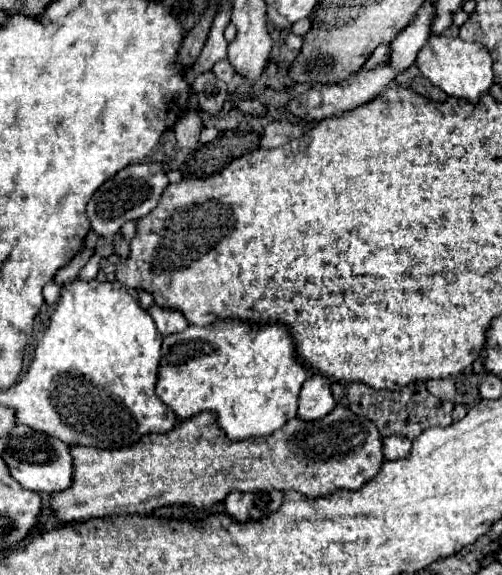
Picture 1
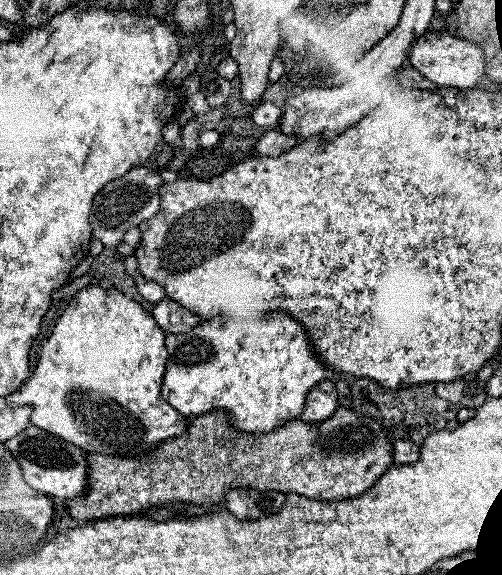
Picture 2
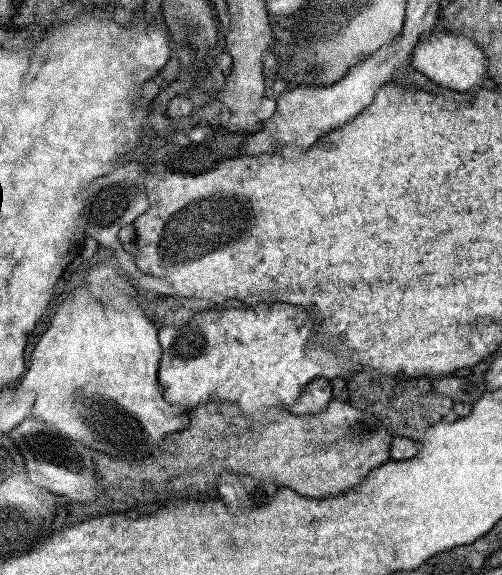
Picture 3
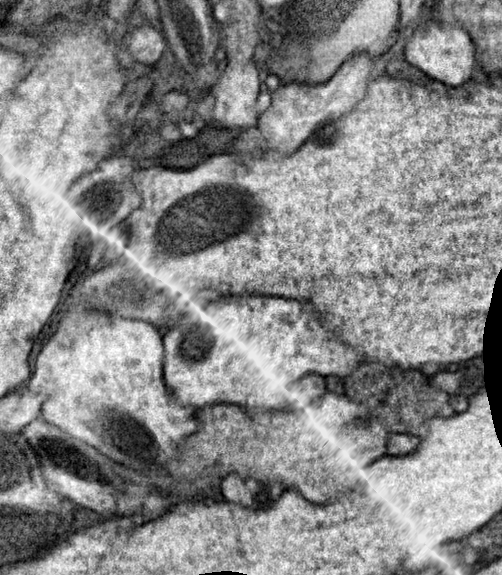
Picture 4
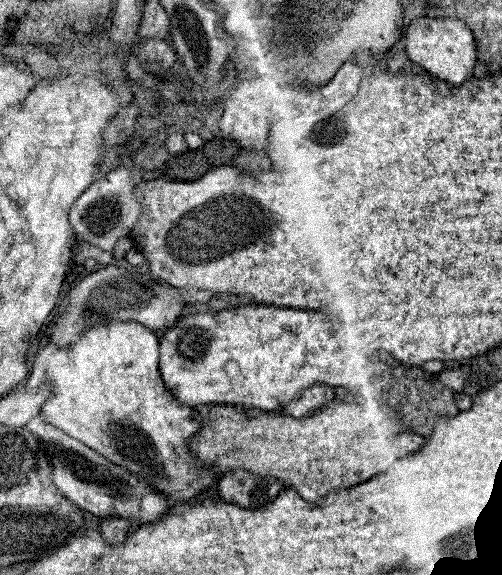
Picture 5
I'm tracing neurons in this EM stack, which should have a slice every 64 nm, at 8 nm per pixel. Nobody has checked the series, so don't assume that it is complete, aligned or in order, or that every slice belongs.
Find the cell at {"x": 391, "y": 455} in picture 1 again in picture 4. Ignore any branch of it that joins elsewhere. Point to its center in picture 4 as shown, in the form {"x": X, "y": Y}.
{"x": 400, "y": 444}

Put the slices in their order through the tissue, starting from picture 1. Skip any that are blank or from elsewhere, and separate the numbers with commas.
1, 2, 3, 4, 5

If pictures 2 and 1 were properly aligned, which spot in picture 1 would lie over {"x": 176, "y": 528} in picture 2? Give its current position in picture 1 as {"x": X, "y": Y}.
{"x": 171, "y": 524}

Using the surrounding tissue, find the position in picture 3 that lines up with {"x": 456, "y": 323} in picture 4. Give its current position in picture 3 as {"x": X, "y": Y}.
{"x": 461, "y": 328}

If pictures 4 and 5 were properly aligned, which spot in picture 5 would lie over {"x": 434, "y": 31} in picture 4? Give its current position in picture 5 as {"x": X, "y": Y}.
{"x": 436, "y": 30}

